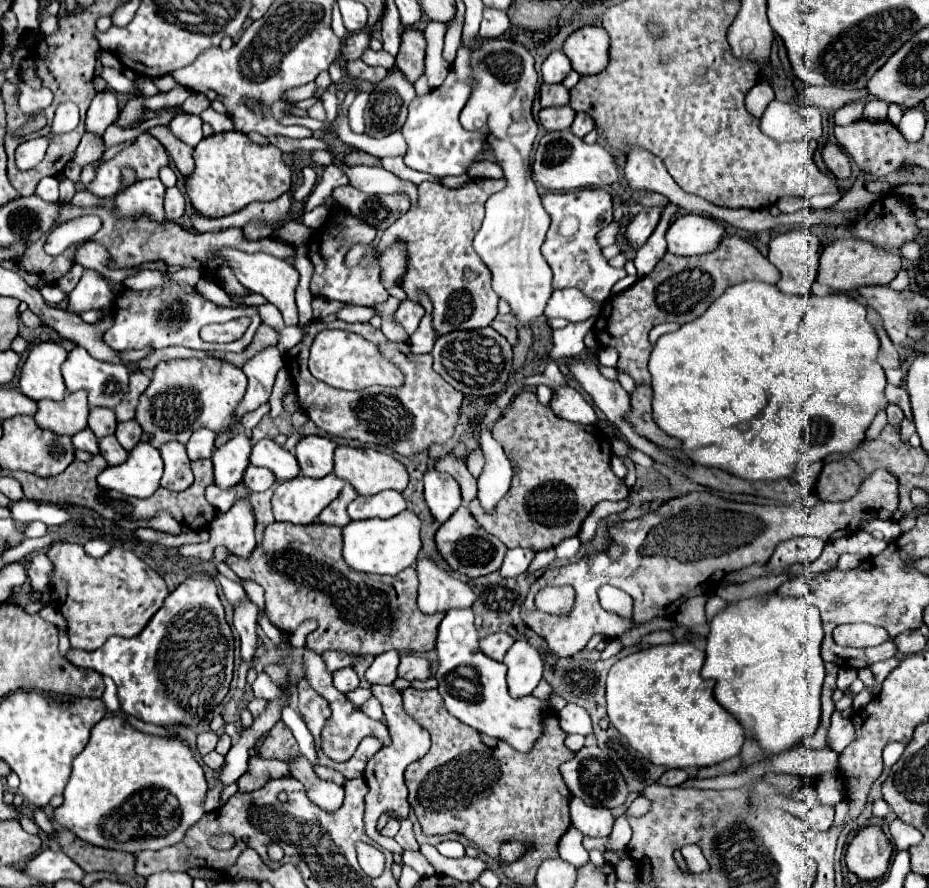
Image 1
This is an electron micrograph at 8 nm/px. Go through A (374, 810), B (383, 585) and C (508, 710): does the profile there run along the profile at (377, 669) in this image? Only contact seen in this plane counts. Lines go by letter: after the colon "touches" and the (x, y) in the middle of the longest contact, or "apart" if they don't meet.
A: touches (382, 684)
B: touches (387, 651)
C: apart

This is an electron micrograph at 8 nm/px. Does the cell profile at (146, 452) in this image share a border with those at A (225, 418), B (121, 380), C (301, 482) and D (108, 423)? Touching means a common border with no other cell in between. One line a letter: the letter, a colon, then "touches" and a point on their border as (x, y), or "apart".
A: touches (146, 443)
B: apart
C: apart
D: apart

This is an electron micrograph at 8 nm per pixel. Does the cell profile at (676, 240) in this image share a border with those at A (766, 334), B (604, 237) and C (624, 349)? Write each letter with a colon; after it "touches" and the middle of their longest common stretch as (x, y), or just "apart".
A: apart
B: apart
C: touches (698, 254)

